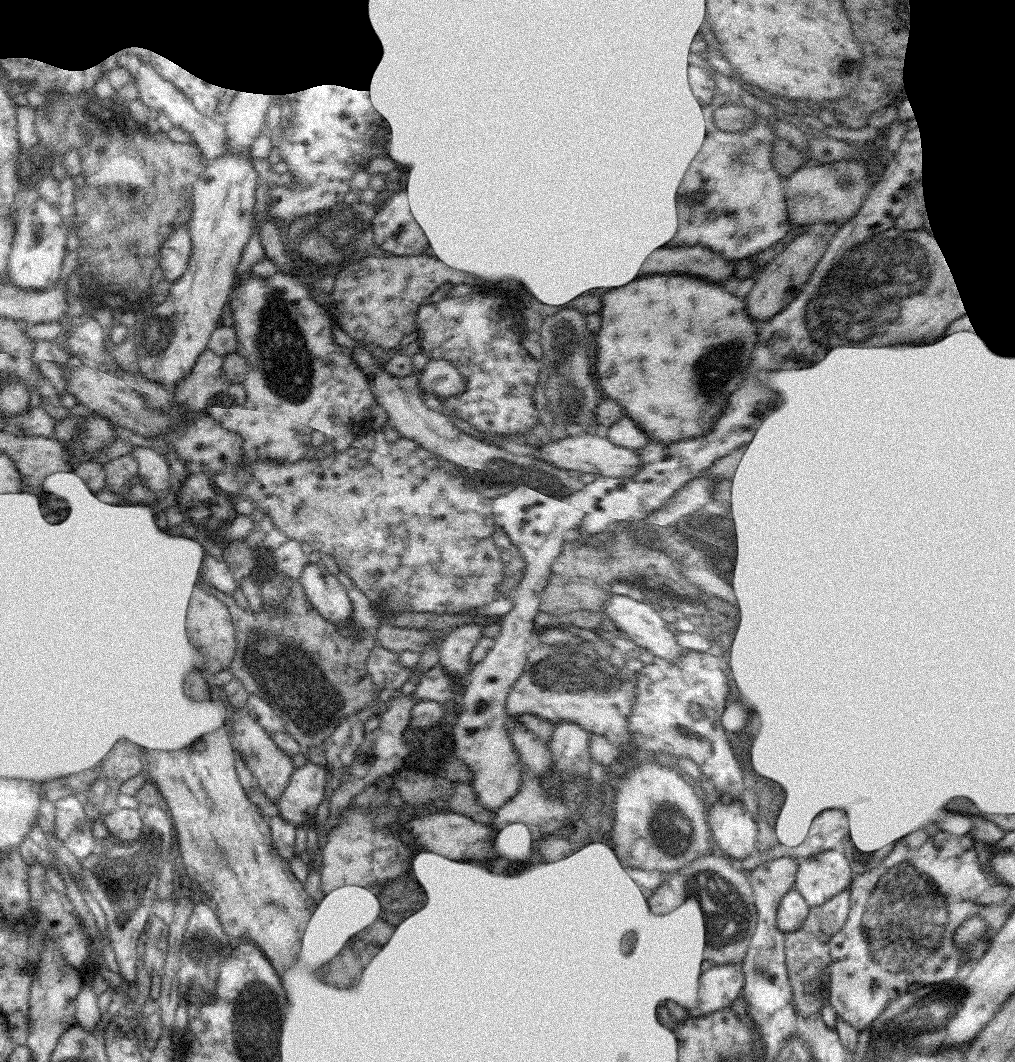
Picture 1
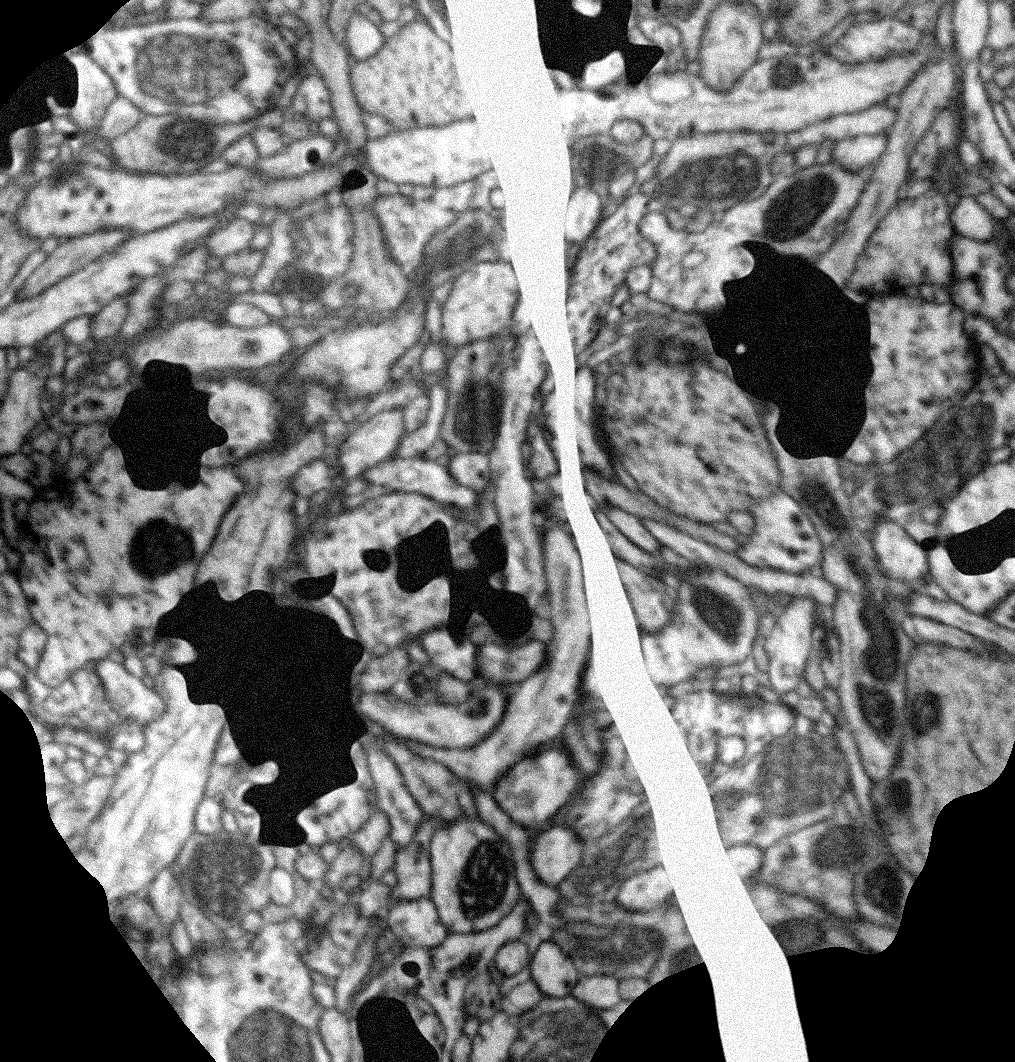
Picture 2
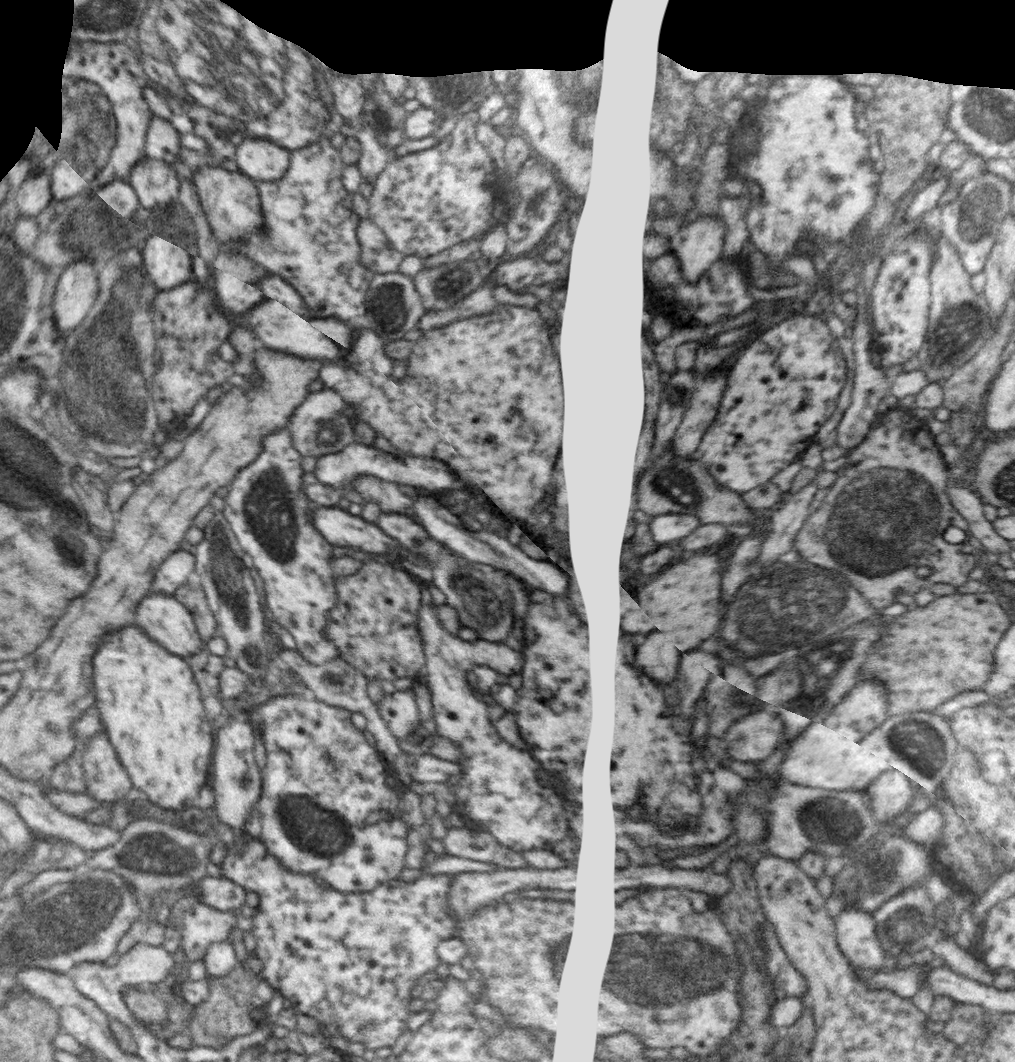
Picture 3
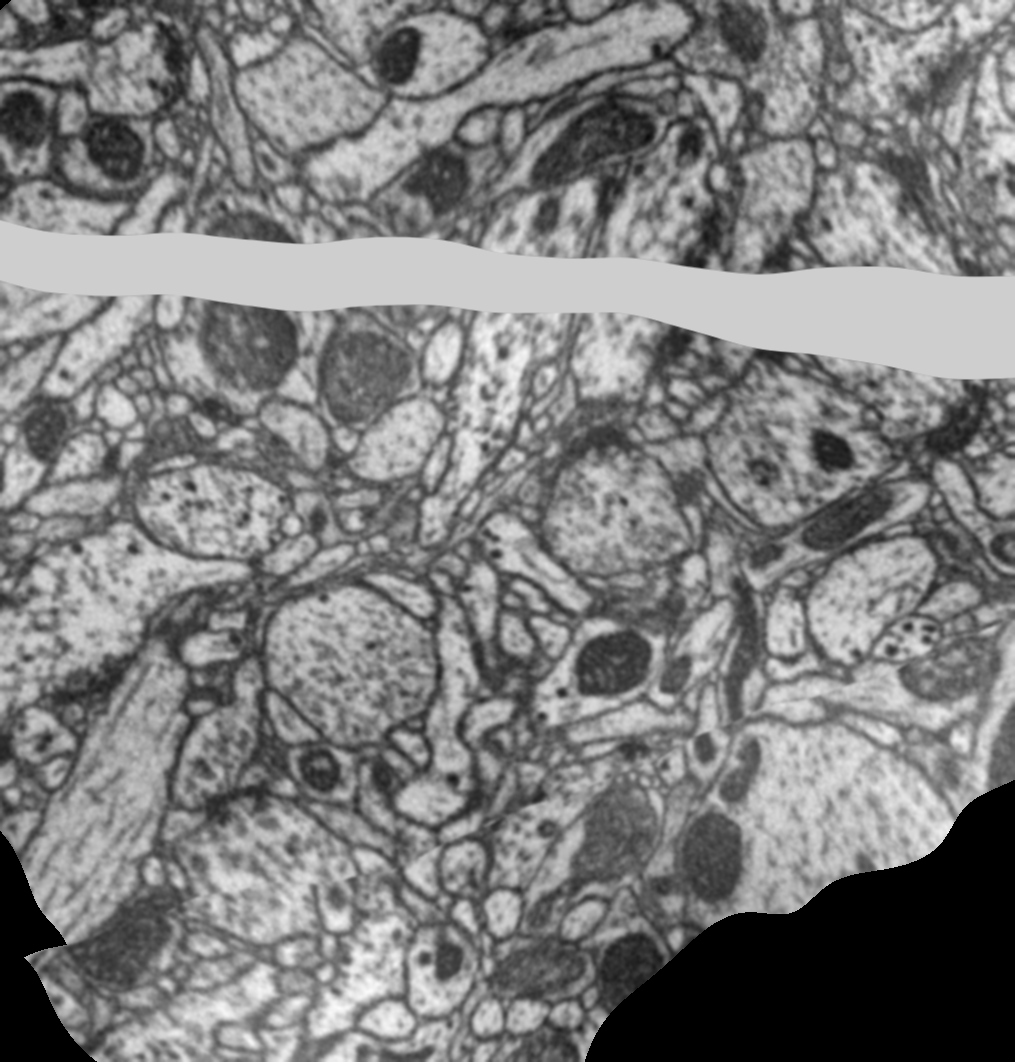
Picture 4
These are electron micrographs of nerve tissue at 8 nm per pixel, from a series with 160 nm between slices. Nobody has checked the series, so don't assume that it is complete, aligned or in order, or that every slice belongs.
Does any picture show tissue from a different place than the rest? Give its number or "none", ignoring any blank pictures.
none

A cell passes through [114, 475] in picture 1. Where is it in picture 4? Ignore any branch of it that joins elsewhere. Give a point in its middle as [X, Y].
[447, 183]

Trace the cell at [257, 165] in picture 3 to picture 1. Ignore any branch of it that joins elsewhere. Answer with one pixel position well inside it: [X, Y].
[719, 986]

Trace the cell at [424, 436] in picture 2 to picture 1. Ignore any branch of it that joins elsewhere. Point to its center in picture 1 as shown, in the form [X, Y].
[264, 713]

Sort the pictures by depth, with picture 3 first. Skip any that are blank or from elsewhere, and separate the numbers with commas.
3, 4, 2, 1

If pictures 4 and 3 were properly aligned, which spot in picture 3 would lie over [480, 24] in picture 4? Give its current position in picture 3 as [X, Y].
[841, 792]

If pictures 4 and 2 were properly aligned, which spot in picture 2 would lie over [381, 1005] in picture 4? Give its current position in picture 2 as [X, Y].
[420, 914]

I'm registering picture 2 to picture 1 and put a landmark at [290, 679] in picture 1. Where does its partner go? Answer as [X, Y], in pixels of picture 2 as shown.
[478, 398]

